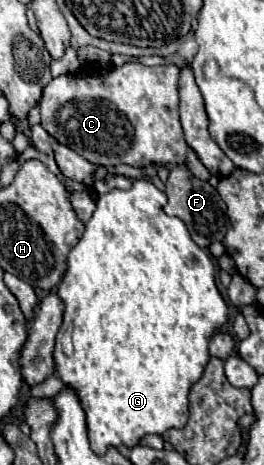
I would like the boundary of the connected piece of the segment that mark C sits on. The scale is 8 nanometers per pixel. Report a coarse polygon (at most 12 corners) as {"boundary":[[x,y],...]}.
{"boundary":[[181,67],[55,77],[41,127],[95,165],[179,165]]}

